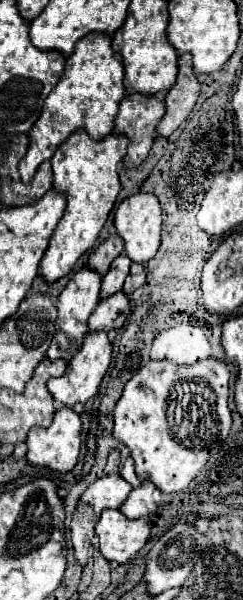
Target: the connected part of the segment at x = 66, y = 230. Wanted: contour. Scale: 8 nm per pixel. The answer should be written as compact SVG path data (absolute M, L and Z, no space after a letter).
M84 131L72 133L50 159L54 173L54 191L66 195L64 215L50 239L50 245L40 261L40 275L46 283L54 283L68 275L74 263L96 243L120 191L118 165L126 155L128 141L118 135L108 135L102 141L92 141Z

